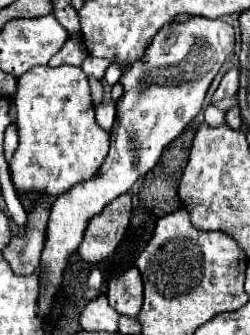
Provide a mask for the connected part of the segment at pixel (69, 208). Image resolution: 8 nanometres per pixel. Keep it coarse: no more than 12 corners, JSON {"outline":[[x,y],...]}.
{"outline":[[164,26],[118,80],[110,154],[52,204],[40,316],[88,220],[200,112],[234,28]]}

